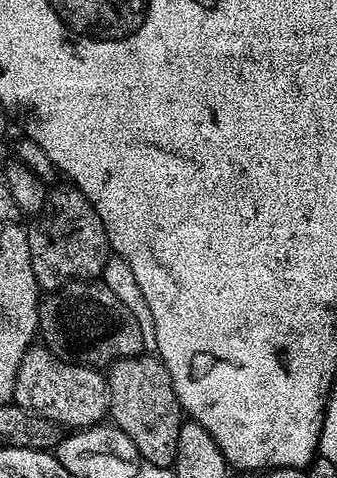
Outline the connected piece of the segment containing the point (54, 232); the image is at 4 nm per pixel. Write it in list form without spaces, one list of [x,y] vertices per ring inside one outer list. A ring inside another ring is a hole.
[[[72,184],[64,185],[48,191],[45,209],[36,215],[37,223],[28,231],[31,268],[38,287],[45,292],[56,292],[69,282],[100,279],[111,257],[99,212],[95,212],[83,191]]]

